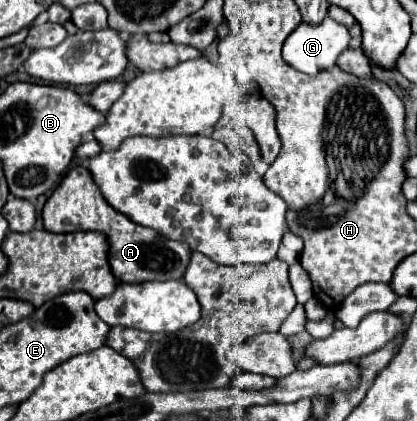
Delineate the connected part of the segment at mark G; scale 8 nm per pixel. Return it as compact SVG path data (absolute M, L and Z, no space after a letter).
M326 17L320 25L310 25L310 23L300 23L290 37L284 41L282 47L282 57L288 65L292 65L294 69L306 73L306 75L318 75L320 71L326 69L334 69L338 67L338 57L342 55L342 51L348 49L350 43L350 35L348 29L336 21L332 21L330 17Z

